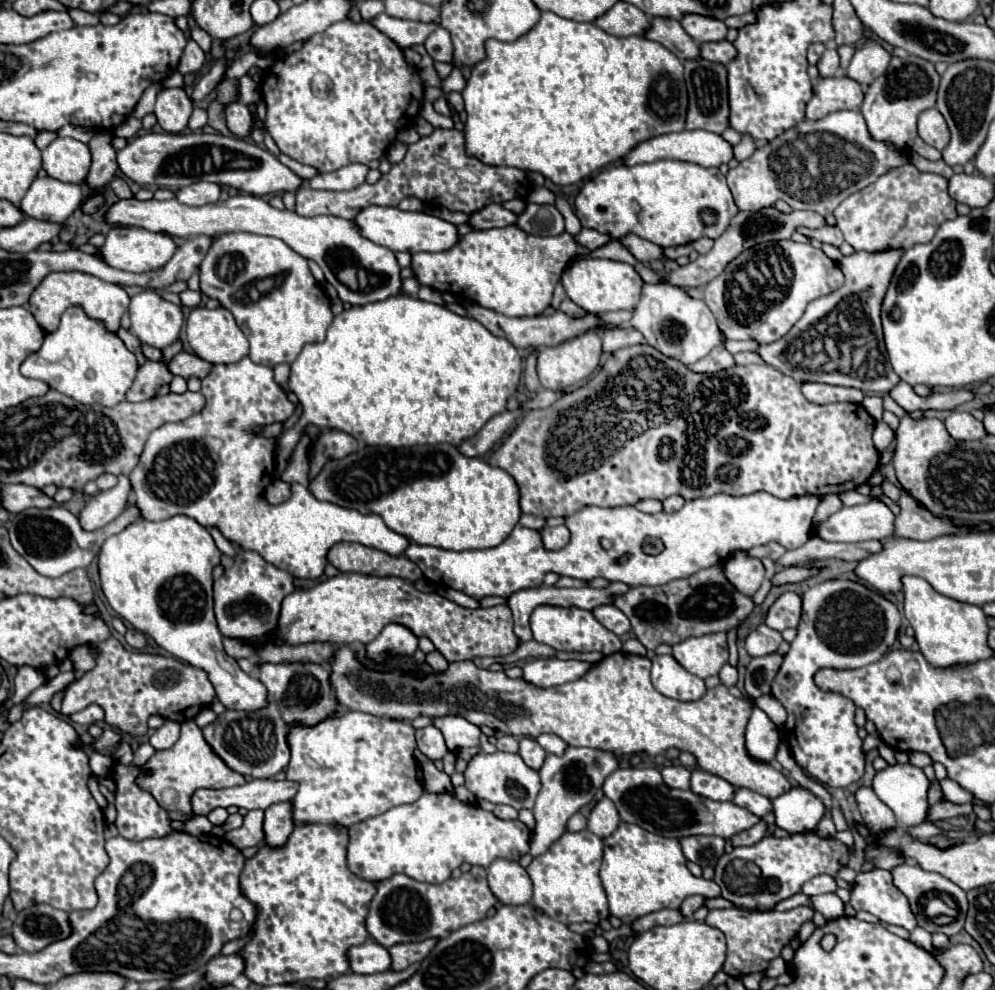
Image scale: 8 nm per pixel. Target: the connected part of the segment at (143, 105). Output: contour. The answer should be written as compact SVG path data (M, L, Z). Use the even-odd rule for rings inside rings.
M154 83L154 85L150 85L150 87L144 91L144 95L140 97L138 105L134 107L134 111L132 111L132 117L136 117L136 119L142 119L144 115L152 113L152 111L154 111L154 101L156 101L156 95L158 95L158 91L160 91L160 89L162 89L162 85L160 85L160 83Z

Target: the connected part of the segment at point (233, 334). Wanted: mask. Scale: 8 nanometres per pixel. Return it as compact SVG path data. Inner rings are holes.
M194 307L188 321L186 321L186 337L192 347L192 351L216 365L216 363L236 363L242 357L248 355L248 341L240 327L236 325L232 313L226 307L216 307L216 309L206 309L206 307Z

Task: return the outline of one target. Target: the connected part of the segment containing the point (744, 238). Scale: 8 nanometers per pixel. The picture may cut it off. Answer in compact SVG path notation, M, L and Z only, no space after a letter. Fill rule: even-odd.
M770 207L770 209L760 209L760 211L740 211L728 231L718 237L714 241L714 247L706 253L706 255L700 255L696 261L684 265L684 267L678 267L676 271L670 273L668 277L668 283L670 285L676 285L676 287L704 287L708 281L712 281L714 277L718 277L724 267L734 259L738 257L744 249L750 249L758 243L764 243L764 241L780 241L780 239L790 239L792 233L798 229L798 227L808 227L808 229L820 229L826 225L826 219L814 211L792 211L792 213L782 213L778 211L776 207Z

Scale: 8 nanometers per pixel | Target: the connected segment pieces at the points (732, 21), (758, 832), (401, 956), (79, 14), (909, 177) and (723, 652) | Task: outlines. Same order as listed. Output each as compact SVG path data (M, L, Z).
M750 11L749 13L743 16L732 16L727 18L724 23L728 28L740 29L744 25L748 25L750 23L754 23L756 21L756 13L754 11Z
M760 819L754 827L750 827L750 829L742 831L742 833L736 833L734 837L730 837L730 841L732 841L734 847L740 847L740 845L754 845L754 843L758 843L758 841L766 835L766 829L768 829L766 821Z
M434 939L430 941L418 941L418 943L410 943L410 945L394 945L390 947L390 955L392 955L392 969L394 971L402 971L412 963L422 961L430 949L436 945Z
M68 9L68 13L70 13L70 17L72 17L72 21L74 21L76 25L98 25L98 23L100 23L96 15L86 13L86 11L82 11L82 9Z
M912 163L892 169L890 173L878 177L872 185L860 189L858 193L852 193L846 197L834 211L836 225L842 229L844 239L856 249L856 251L884 251L888 247L902 247L910 249L916 243L928 243L942 221L954 219L956 213L956 201L948 195L948 181L934 173L920 173Z
M726 633L688 637L672 647L672 655L686 671L700 679L718 675L720 667L728 661Z

